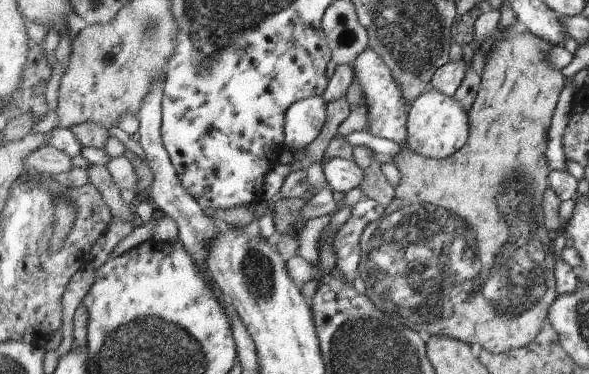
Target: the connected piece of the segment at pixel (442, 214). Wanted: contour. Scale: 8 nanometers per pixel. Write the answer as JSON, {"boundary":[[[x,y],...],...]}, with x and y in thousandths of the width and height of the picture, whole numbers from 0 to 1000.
{"boundary":[[[862,72],[844,78],[842,86],[847,102],[844,112],[837,112],[840,123],[830,134],[827,160],[822,160],[822,195],[815,203],[813,243],[801,286],[795,294],[798,358],[789,390],[769,417],[754,425],[715,417],[696,401],[691,380],[679,390],[677,412],[667,417],[667,436],[677,455],[683,481],[677,481],[677,492],[669,500],[667,535],[652,553],[654,575],[623,604],[611,652],[616,687],[608,711],[610,738],[620,754],[621,791],[628,794],[628,802],[647,821],[655,840],[683,861],[684,872],[711,882],[711,898],[725,898],[725,914],[732,893],[761,898],[795,922],[817,920],[820,933],[837,947],[893,928],[905,914],[920,885],[929,858],[929,834],[934,832],[935,813],[947,791],[939,684],[944,626],[929,610],[922,524],[927,521],[925,508],[935,503],[935,417],[929,417],[929,406],[935,406],[935,342],[942,342],[942,299],[949,299],[949,267],[956,267],[956,246],[963,246],[963,203],[954,195],[954,187],[939,182],[929,166],[929,144],[937,128],[929,107],[898,86],[898,78],[878,86]]]}

